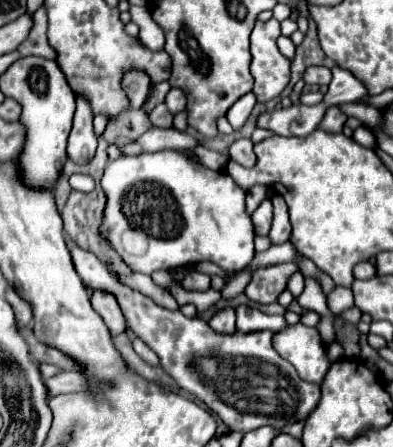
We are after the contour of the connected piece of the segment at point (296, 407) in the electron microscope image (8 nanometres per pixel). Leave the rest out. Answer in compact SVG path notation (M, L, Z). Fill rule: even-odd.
M74 243L68 245L72 253L72 261L76 267L76 273L82 275L84 283L94 289L112 291L120 303L120 309L126 319L126 327L134 331L138 339L142 339L160 359L160 367L172 377L172 371L176 371L176 381L184 379L184 389L188 389L194 397L204 401L212 411L220 415L220 419L232 429L232 431L254 431L258 427L270 425L276 429L288 429L296 421L304 421L312 409L320 401L320 387L314 383L304 383L296 369L276 355L272 347L272 331L258 331L258 333L232 333L232 335L220 335L214 333L206 321L194 317L188 319L180 311L168 311L160 305L156 305L150 297L142 295L140 291L122 285L112 277L112 273L96 259L96 255L88 251L80 251L74 247ZM202 357L222 357L222 359L234 359L234 363L240 363L238 373L232 373L228 377L214 377L214 381L206 381L206 375L200 375L196 369L196 361Z

